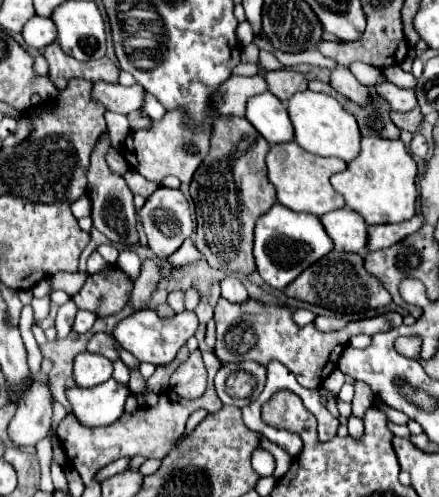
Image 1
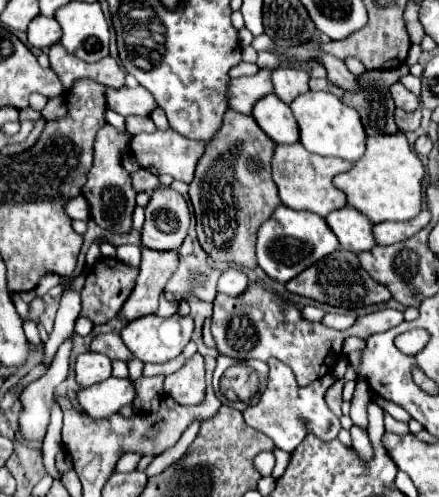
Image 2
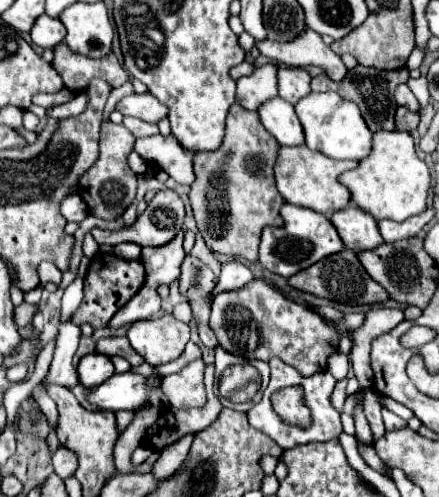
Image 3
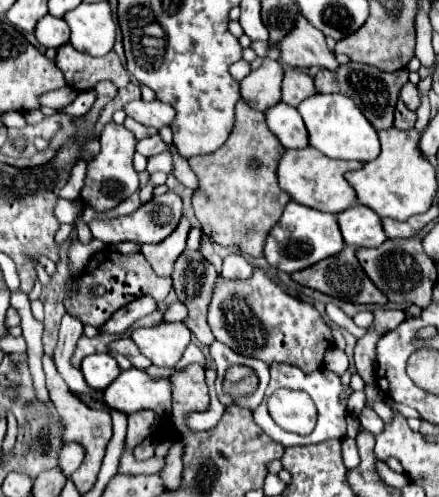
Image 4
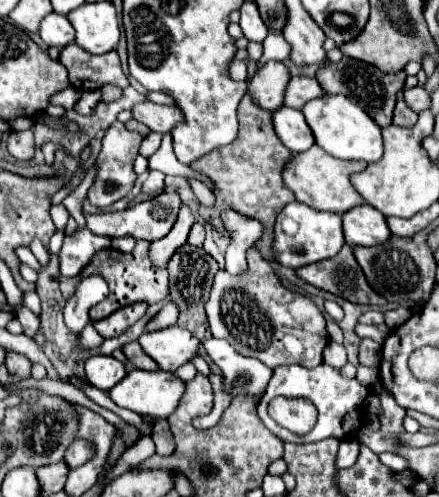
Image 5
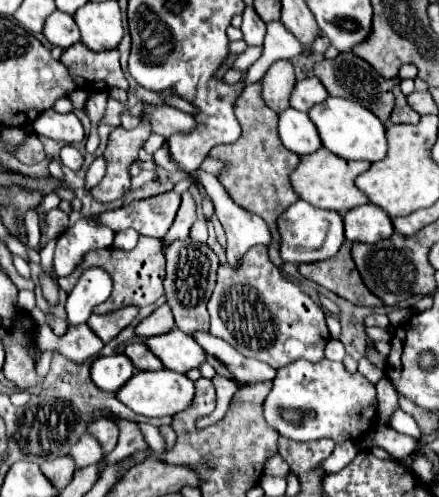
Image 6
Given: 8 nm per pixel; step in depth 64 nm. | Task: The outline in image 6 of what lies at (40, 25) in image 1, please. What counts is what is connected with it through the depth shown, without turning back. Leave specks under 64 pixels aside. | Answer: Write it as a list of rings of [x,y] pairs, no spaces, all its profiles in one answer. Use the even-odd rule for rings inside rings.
[[[56,10],[54,14],[48,16],[48,20],[44,24],[44,36],[54,46],[62,46],[62,48],[68,48],[68,46],[80,42],[80,30],[78,30],[78,24],[74,22],[72,14],[66,14],[60,10]]]

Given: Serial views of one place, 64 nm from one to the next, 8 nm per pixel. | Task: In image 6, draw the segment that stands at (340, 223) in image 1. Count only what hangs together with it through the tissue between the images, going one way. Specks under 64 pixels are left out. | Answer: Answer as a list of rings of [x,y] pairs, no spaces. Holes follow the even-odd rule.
[[[370,202],[352,208],[344,216],[344,228],[346,228],[346,238],[350,242],[366,242],[366,244],[384,240],[394,232],[394,224],[388,212]]]

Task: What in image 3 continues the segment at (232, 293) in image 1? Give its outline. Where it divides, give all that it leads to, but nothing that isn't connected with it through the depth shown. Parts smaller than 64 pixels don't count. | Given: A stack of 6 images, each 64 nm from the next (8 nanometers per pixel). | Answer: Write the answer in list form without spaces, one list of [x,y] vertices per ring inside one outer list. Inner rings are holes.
[[[230,260],[226,264],[222,264],[222,272],[218,276],[218,288],[216,292],[224,292],[224,290],[236,290],[242,288],[244,284],[248,284],[252,280],[252,272],[246,264],[242,264],[240,260]]]

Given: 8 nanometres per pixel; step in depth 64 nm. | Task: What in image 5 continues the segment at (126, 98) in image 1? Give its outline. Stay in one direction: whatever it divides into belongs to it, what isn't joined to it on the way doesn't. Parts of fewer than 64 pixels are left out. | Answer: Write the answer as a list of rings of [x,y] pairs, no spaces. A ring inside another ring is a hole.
[[[140,102],[132,108],[132,114],[136,120],[146,124],[152,132],[172,132],[172,128],[180,122],[184,122],[184,114],[176,106],[162,106],[154,102]]]

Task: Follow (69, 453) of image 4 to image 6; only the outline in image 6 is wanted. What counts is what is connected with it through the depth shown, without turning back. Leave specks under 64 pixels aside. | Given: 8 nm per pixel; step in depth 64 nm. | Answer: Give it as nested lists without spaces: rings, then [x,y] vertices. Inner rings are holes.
[[[84,434],[78,440],[76,448],[72,448],[70,454],[76,460],[76,468],[84,468],[84,466],[90,466],[90,464],[98,464],[100,458],[104,456],[100,442],[96,438],[92,438],[90,434]]]

